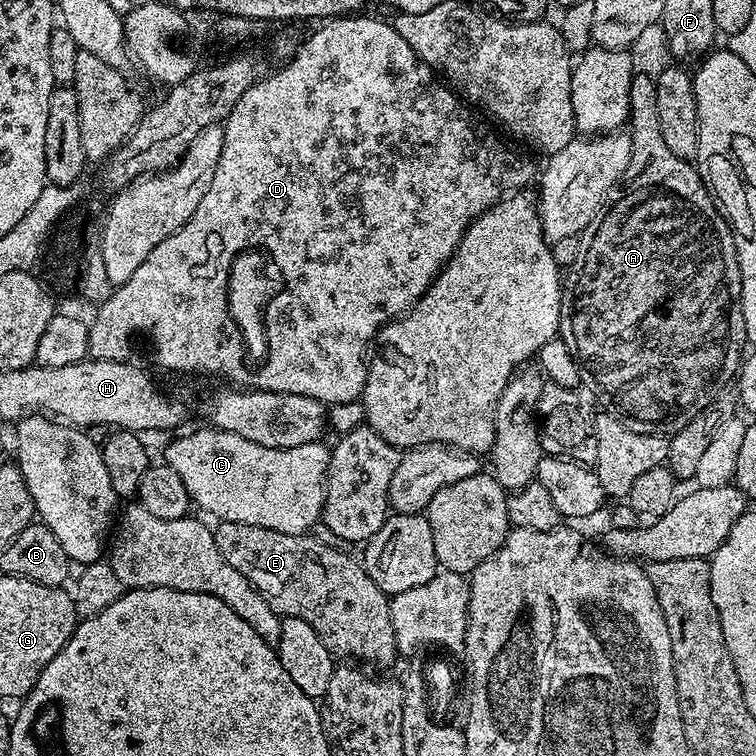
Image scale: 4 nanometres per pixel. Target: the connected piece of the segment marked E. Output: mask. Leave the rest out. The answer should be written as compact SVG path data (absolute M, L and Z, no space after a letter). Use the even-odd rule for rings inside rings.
M219 521L215 525L218 550L222 550L222 558L242 574L266 598L270 610L274 610L280 617L293 616L307 622L314 634L322 638L322 646L332 652L336 658L351 658L356 662L376 668L388 668L398 660L396 639L394 638L394 622L390 622L389 596L366 574L363 563L359 559L351 560L344 550L334 546L326 546L319 535L282 534L262 526L246 526L242 522Z

